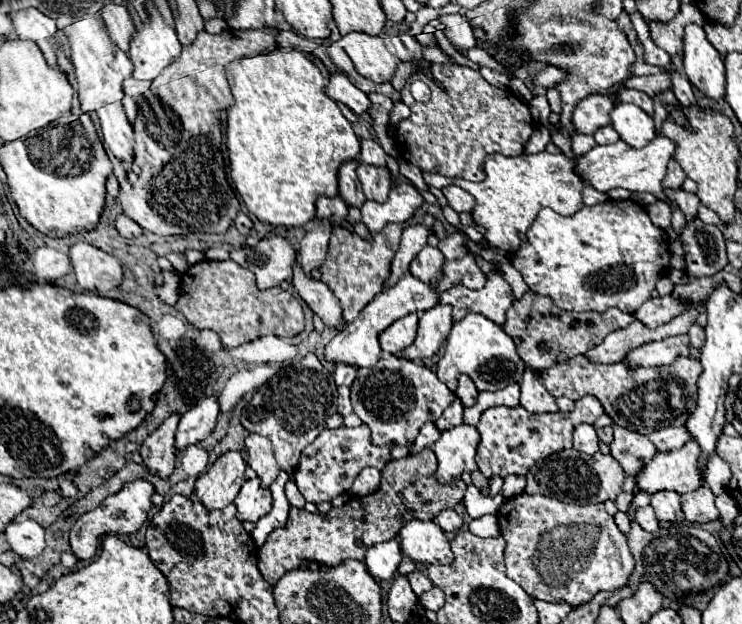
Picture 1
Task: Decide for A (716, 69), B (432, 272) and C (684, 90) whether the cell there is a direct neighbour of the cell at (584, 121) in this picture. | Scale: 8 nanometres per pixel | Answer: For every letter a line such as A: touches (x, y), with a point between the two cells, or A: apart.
A: apart
B: apart
C: apart

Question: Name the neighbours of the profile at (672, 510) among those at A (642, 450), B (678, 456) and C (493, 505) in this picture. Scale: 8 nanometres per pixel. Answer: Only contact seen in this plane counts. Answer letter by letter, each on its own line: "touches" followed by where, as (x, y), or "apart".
A: apart
B: touches (667, 490)
C: apart

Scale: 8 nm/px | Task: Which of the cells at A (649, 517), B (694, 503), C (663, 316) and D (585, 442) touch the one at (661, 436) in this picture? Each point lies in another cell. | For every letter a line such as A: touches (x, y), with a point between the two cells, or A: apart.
A: apart
B: apart
C: apart
D: apart

